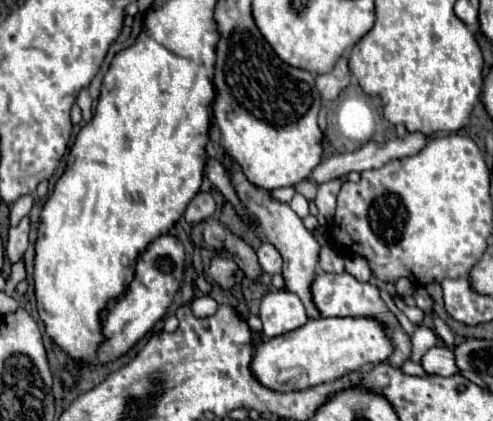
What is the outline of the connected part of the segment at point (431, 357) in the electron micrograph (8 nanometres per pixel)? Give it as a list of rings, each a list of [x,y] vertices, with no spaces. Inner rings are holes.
[[[432,347],[422,355],[422,367],[426,375],[442,375],[450,377],[458,373],[454,363],[454,353],[448,347]]]

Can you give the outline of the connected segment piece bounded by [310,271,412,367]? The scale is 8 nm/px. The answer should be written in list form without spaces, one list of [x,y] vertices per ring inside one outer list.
[[[318,271],[316,277],[314,277],[314,281],[312,281],[312,285],[310,285],[310,291],[312,291],[312,301],[314,301],[314,305],[316,305],[316,309],[320,311],[322,317],[352,315],[352,317],[374,317],[374,319],[380,319],[388,327],[388,333],[392,335],[392,341],[394,341],[394,347],[396,347],[394,353],[392,353],[392,357],[388,359],[390,365],[400,367],[402,361],[406,361],[410,357],[410,349],[412,349],[410,337],[400,329],[400,323],[388,311],[388,307],[384,305],[384,301],[378,295],[378,289],[372,283],[360,283],[350,273],[326,273],[326,271]]]

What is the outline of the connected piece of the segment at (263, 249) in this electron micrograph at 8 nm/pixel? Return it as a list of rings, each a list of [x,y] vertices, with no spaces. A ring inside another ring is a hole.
[[[262,243],[260,245],[258,259],[260,259],[260,265],[262,265],[262,269],[266,273],[274,275],[274,273],[280,273],[282,271],[282,255],[270,243]]]

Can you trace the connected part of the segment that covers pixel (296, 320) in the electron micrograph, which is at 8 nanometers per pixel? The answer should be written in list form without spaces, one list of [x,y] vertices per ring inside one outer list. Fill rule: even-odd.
[[[280,289],[264,295],[260,305],[260,319],[264,325],[264,335],[276,337],[302,327],[308,321],[308,315],[296,293]]]

